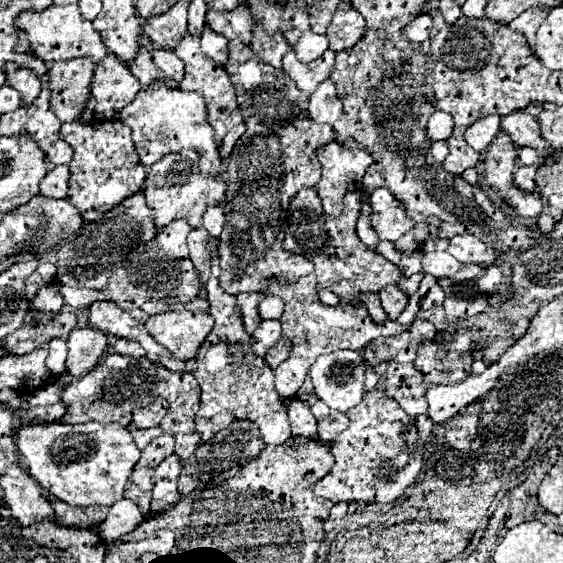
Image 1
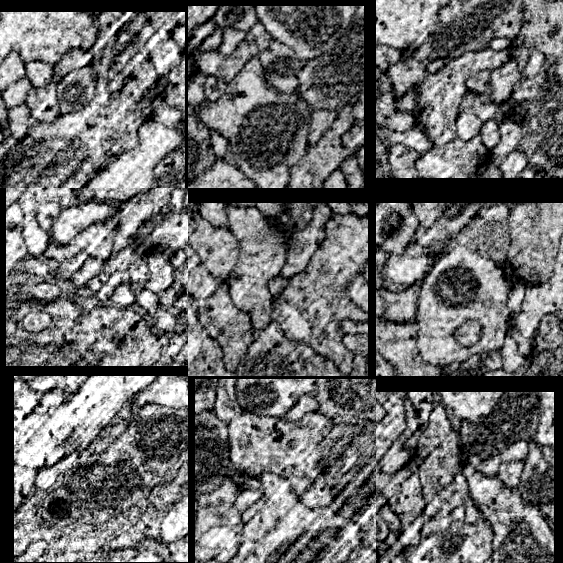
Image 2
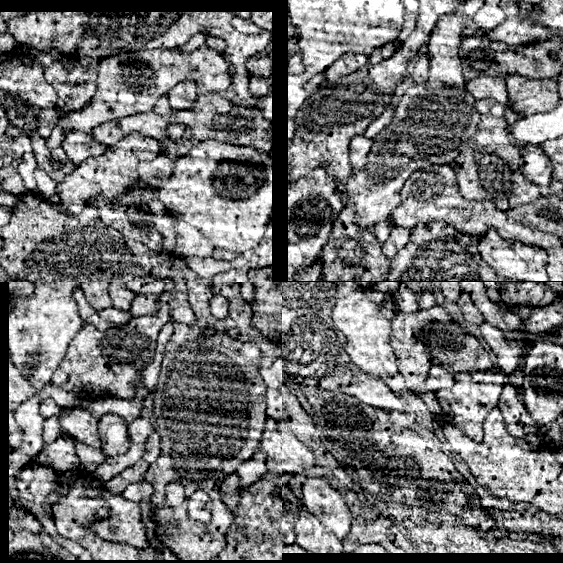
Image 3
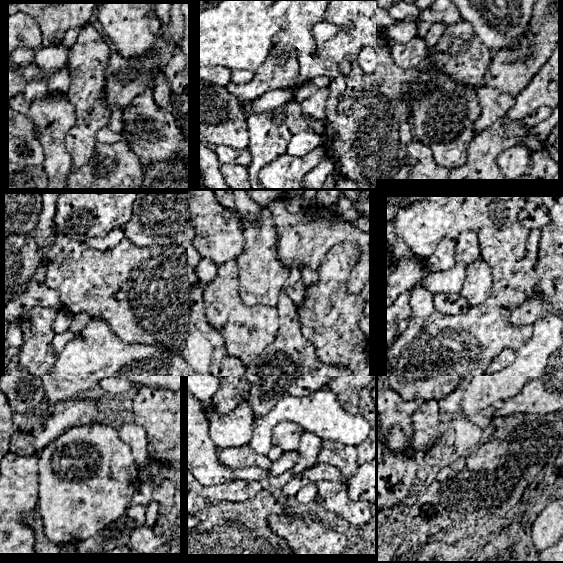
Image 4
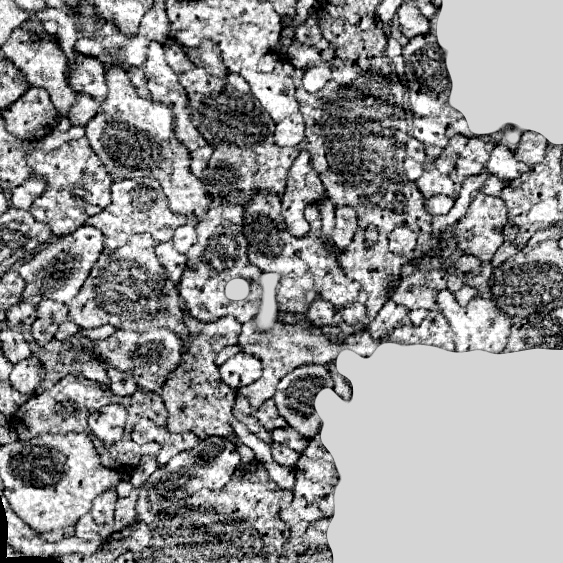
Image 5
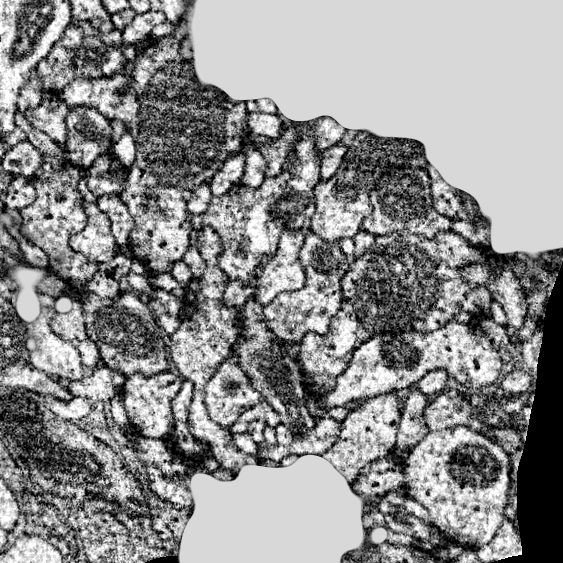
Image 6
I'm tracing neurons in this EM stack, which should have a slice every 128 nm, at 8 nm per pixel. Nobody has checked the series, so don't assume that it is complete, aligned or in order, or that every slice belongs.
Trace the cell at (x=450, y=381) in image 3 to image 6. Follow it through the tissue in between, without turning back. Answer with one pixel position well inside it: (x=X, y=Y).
(x=103, y=384)

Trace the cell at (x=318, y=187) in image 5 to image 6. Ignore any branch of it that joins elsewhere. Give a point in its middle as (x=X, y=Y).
(x=254, y=173)

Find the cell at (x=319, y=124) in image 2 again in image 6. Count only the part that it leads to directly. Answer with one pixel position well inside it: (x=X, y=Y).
(x=49, y=118)

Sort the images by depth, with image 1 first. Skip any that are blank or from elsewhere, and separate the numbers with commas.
1, 5, 3, 6, 4, 2

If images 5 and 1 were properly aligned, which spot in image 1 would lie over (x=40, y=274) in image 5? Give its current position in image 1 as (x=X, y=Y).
(x=77, y=257)

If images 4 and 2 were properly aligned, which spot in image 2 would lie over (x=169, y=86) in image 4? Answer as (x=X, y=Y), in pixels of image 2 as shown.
(x=516, y=465)

